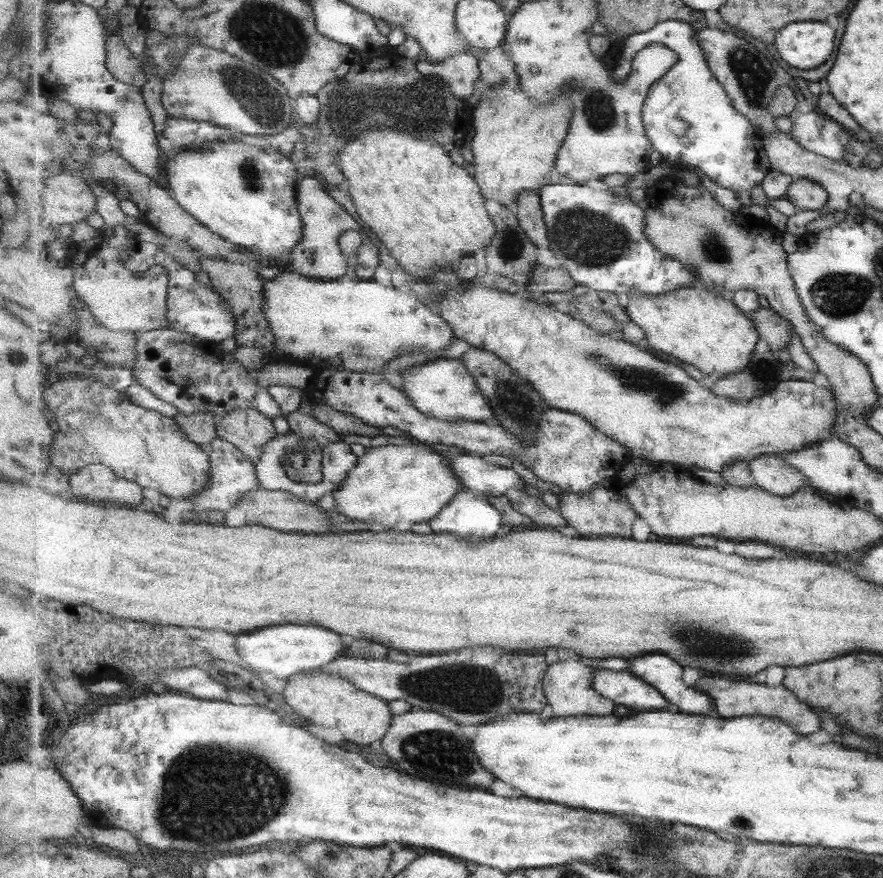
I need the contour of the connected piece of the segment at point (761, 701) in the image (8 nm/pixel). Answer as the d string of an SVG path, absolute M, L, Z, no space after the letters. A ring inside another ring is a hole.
M699 678L693 685L698 690L709 694L714 698L714 714L725 717L765 716L782 719L799 734L813 734L821 730L821 720L815 712L811 712L811 706L804 703L794 692L791 692L784 684L779 686L767 686L763 683L747 682L746 680L731 681L723 678Z

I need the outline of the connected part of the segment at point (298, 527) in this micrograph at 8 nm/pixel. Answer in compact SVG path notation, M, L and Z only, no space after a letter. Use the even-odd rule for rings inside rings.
M257 489L245 493L240 500L241 508L247 510L247 525L260 525L272 530L291 533L327 534L334 532L329 530L330 522L325 511L319 509L315 503L303 500L291 492Z

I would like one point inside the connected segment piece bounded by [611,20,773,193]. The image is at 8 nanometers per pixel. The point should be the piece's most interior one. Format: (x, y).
(691, 120)

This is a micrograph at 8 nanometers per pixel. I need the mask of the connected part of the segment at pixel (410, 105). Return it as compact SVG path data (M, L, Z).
M415 60L403 63L403 68L395 63L387 70L369 70L365 62L352 66L352 70L345 76L328 82L318 94L320 101L320 117L315 124L300 123L299 132L303 134L306 144L307 157L313 162L316 176L329 184L343 184L347 178L335 161L341 156L342 150L351 144L360 134L372 128L391 126L405 134L413 134L417 138L442 143L446 149L461 148L469 138L469 131L474 126L474 110L470 104L455 97L448 84L438 75L419 74Z

